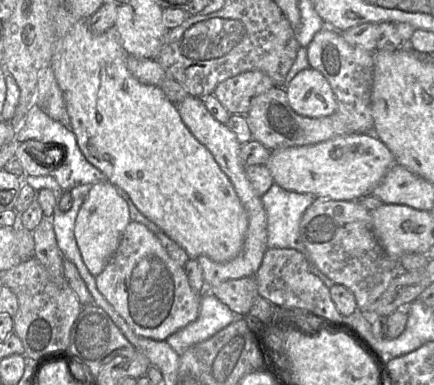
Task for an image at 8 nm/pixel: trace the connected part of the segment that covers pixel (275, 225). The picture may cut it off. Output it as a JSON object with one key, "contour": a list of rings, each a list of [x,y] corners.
{"contour":[[[273,183],[271,188],[261,197],[267,215],[267,248],[294,249],[300,252],[308,262],[309,270],[316,275],[328,288],[331,289],[335,283],[323,274],[313,263],[311,256],[300,238],[300,221],[316,197],[311,194],[297,193],[281,188]]]}

